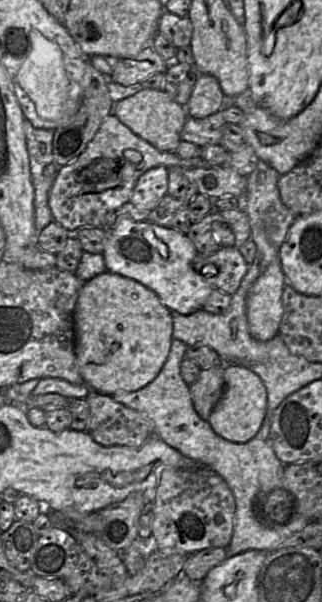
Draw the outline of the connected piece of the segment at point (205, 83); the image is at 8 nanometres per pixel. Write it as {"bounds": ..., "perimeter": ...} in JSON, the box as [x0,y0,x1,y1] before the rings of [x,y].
{"bounds":[187,73,224,119],"perimeter":[[[199,73],[189,102],[187,116],[202,119],[219,111],[223,106],[224,94],[218,80],[206,73]]]}

